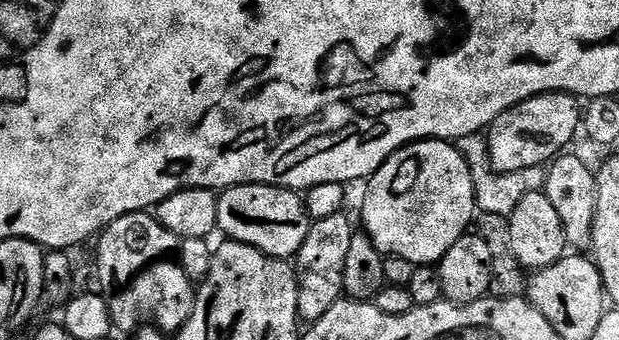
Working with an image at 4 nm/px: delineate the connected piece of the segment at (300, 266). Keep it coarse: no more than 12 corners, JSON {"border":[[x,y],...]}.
{"border":[[345,212],[313,222],[296,258],[298,320],[343,300],[356,225]]}

